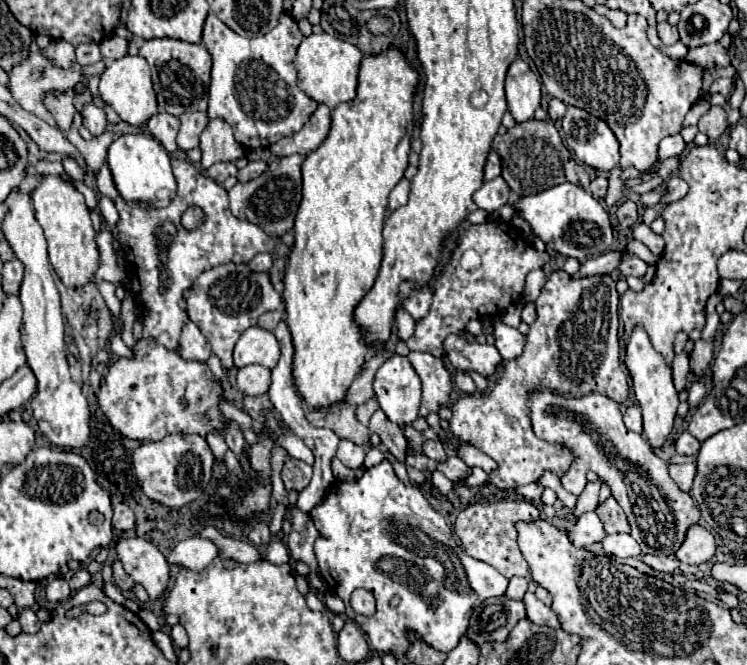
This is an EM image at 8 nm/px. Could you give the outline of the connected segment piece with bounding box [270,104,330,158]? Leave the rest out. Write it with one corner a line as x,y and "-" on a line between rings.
320,104
318,110
302,126
300,132
296,132
292,136
286,136
280,142
272,144
270,152
278,158
292,156
292,154
304,154
306,156
322,144
328,130
330,130
330,108
326,104

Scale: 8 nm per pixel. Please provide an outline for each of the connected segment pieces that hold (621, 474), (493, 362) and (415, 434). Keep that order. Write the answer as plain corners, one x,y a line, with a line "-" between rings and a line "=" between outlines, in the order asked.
544,390
530,394
530,410
538,438
562,442
578,456
566,476
561,477
562,486
567,491
579,496
587,484
587,472
596,472
626,512
632,536
640,544
642,554
668,556
682,546
688,526
700,522
700,510
694,506
690,494
682,492
672,482
668,464
652,452
642,434
630,432
624,426
620,404
602,394
564,400
558,394
=
448,336
444,342
446,356
450,362
464,372
478,372
482,376
490,376
502,362
500,352
494,346
480,346
478,342
466,342
458,336
=
394,354
390,360
386,360
386,362
378,368
378,372
376,372
376,376
374,376
374,394
376,394
376,398
378,398
380,408
382,408
384,414
388,416
388,420
400,426
400,430
402,430
402,434
404,434
408,446
410,446
416,454
424,454
422,446
424,446
424,442
426,442
426,436
412,426
412,422
418,420
418,408
420,408
422,388
420,388
420,378
418,378
416,370
412,368
412,364
408,362
406,356

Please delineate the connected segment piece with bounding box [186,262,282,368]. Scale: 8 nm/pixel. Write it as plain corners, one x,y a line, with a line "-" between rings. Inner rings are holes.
234,262
214,266
214,268
206,270
204,274
200,274
200,278
196,278
196,282
190,288
190,296
186,298
186,314
188,314
188,318
198,324
202,334
208,338
208,342
212,346
212,352
222,360
224,368
232,368
232,350
234,350
236,340
242,336
242,332
246,328
254,326
256,320
262,314
274,312
280,306
282,306
282,296
272,288
270,276
266,272
264,274
256,274
256,272
252,272
248,268
248,264
234,264

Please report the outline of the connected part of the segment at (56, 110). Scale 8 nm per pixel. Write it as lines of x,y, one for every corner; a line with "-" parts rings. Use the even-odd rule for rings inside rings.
50,92
44,102
46,102
46,108
50,110
50,114
54,116
56,124
58,124
64,132
68,132
70,126
72,126
72,116
74,116
74,112
76,112
74,102
72,102
72,96
60,94
60,92

